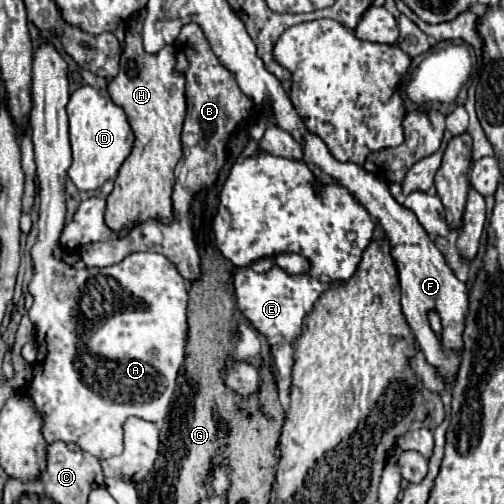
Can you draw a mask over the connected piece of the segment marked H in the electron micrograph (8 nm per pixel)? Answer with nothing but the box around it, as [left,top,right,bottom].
[106,10,188,238]

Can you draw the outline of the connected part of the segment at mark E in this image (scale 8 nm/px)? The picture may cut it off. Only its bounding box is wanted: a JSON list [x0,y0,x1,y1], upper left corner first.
[234,266,328,344]

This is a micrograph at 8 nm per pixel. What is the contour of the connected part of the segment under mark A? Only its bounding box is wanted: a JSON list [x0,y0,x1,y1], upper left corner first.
[28,32,188,460]

